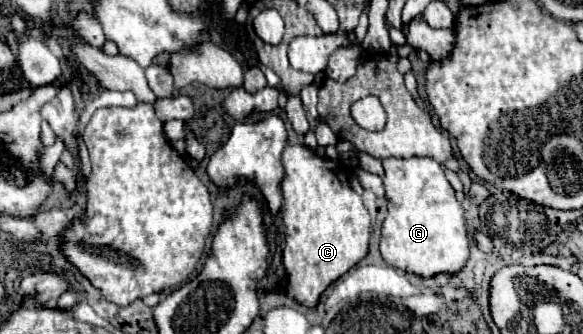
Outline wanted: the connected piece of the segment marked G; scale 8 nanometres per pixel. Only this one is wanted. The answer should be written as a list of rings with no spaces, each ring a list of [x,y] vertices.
[[[386,158],[382,160],[384,166],[384,186],[388,186],[388,216],[382,226],[380,238],[380,254],[386,264],[400,268],[404,272],[412,272],[418,276],[434,276],[440,272],[458,272],[468,258],[468,232],[464,210],[454,196],[452,186],[444,178],[442,166],[432,158]]]

